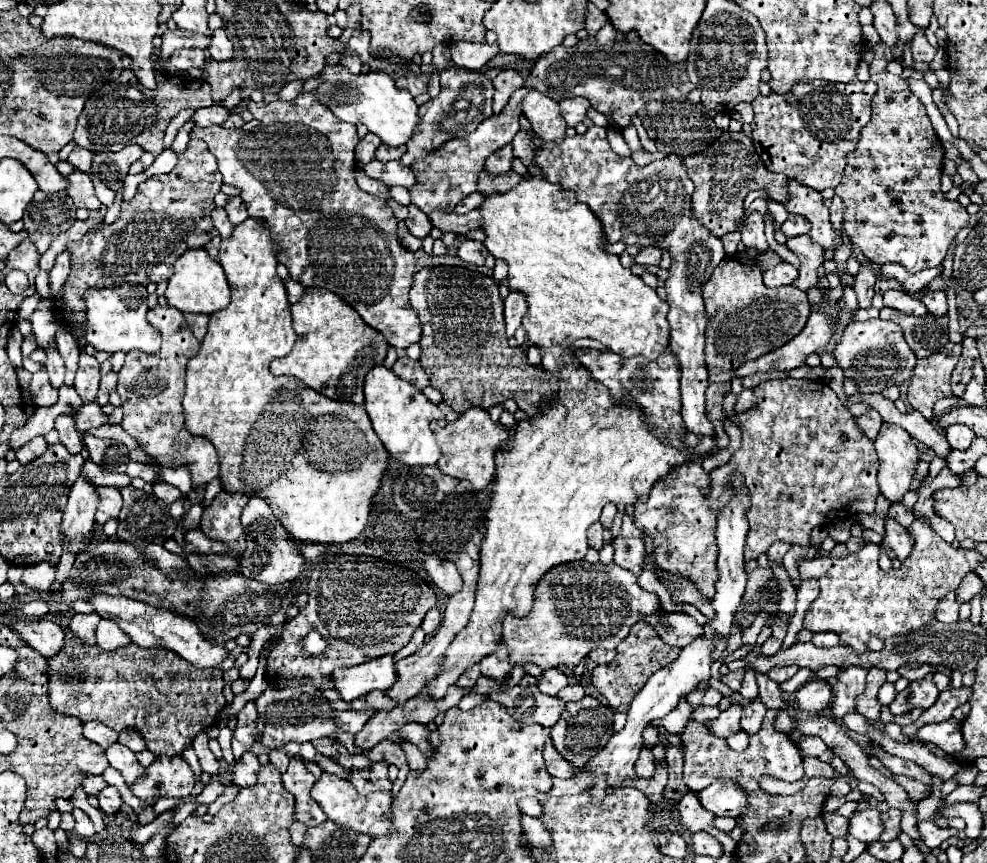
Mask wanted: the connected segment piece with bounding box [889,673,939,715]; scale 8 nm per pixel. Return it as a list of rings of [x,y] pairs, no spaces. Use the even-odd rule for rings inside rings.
[[[927,673],[923,679],[911,681],[911,685],[905,691],[899,691],[893,703],[889,705],[889,709],[893,715],[903,715],[915,707],[929,709],[935,703],[937,695],[939,691],[933,683],[933,673]]]

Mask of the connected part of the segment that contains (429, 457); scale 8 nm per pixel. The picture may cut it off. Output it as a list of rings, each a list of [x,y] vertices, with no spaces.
[[[377,365],[365,375],[365,403],[363,403],[377,437],[393,459],[405,465],[435,465],[439,461],[439,447],[435,443],[431,421],[445,423],[445,415],[433,405],[415,385],[399,379],[391,369]]]

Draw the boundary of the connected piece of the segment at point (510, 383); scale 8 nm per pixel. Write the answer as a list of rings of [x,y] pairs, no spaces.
[[[455,265],[423,267],[413,277],[409,303],[415,309],[423,327],[419,339],[419,363],[431,379],[431,387],[441,391],[443,401],[451,405],[453,411],[461,413],[469,405],[491,409],[505,399],[515,399],[519,409],[523,409],[531,417],[533,413],[537,413],[541,403],[553,399],[553,395],[557,393],[557,381],[543,367],[531,365],[525,349],[509,349],[503,321],[503,301],[499,295],[499,285],[493,281],[493,277]]]

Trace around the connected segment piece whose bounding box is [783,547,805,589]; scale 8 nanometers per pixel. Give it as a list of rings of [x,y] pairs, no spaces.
[[[791,547],[791,549],[785,553],[785,557],[783,557],[783,565],[785,565],[787,573],[791,575],[791,581],[797,585],[797,589],[799,589],[799,583],[801,583],[799,569],[797,569],[799,559],[805,559],[805,553],[801,553],[801,547]]]

